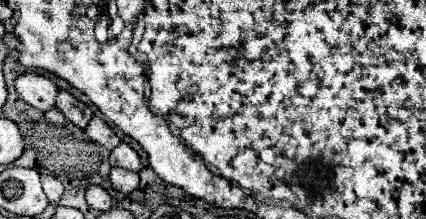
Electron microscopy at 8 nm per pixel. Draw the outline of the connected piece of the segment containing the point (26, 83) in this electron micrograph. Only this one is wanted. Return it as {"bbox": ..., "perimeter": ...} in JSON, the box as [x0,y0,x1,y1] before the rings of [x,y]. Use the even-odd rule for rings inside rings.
{"bbox":[16,73,58,111],"perimeter":[[[24,73],[16,79],[16,91],[20,93],[20,97],[40,109],[40,111],[48,111],[54,107],[56,103],[56,95],[58,95],[58,87],[42,75],[34,75],[34,73]]]}

